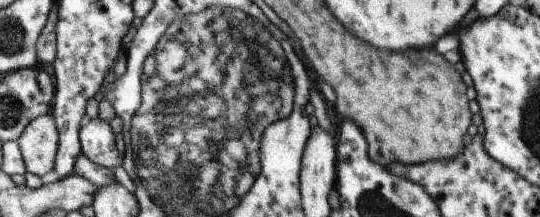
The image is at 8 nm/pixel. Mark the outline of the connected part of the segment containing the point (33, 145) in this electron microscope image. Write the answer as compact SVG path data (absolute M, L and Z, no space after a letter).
M52 112L37 117L20 136L18 144L26 171L44 177L55 169L61 133Z

